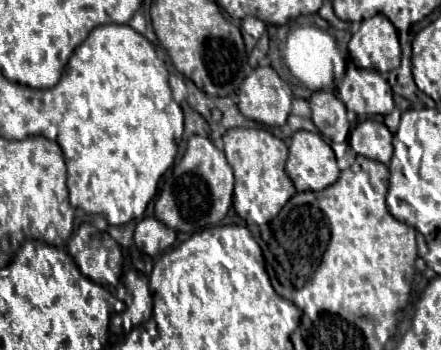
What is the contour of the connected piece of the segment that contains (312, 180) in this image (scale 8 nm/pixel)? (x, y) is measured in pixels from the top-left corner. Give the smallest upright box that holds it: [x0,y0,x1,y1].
[286,130,340,192]

